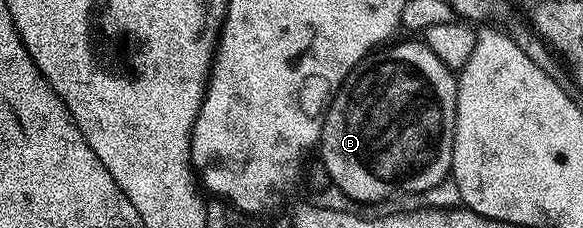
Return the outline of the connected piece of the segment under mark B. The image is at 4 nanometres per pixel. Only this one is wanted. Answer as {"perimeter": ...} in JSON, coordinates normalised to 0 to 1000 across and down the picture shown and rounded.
{"perimeter":[[[724,180],[691,184],[686,202],[669,202],[631,237],[605,298],[605,316],[599,316],[599,333],[583,368],[581,399],[575,408],[566,465],[561,469],[559,500],[554,504],[554,592],[547,601],[544,645],[545,671],[554,671],[552,741],[559,746],[563,785],[573,816],[585,825],[585,842],[592,842],[592,860],[605,860],[605,877],[614,886],[645,886],[686,842],[708,851],[714,833],[743,825],[743,807],[756,807],[756,789],[768,776],[774,754],[780,513],[784,509],[784,404],[787,399],[782,329],[762,272],[750,263],[750,246],[743,246],[743,228]]]}

